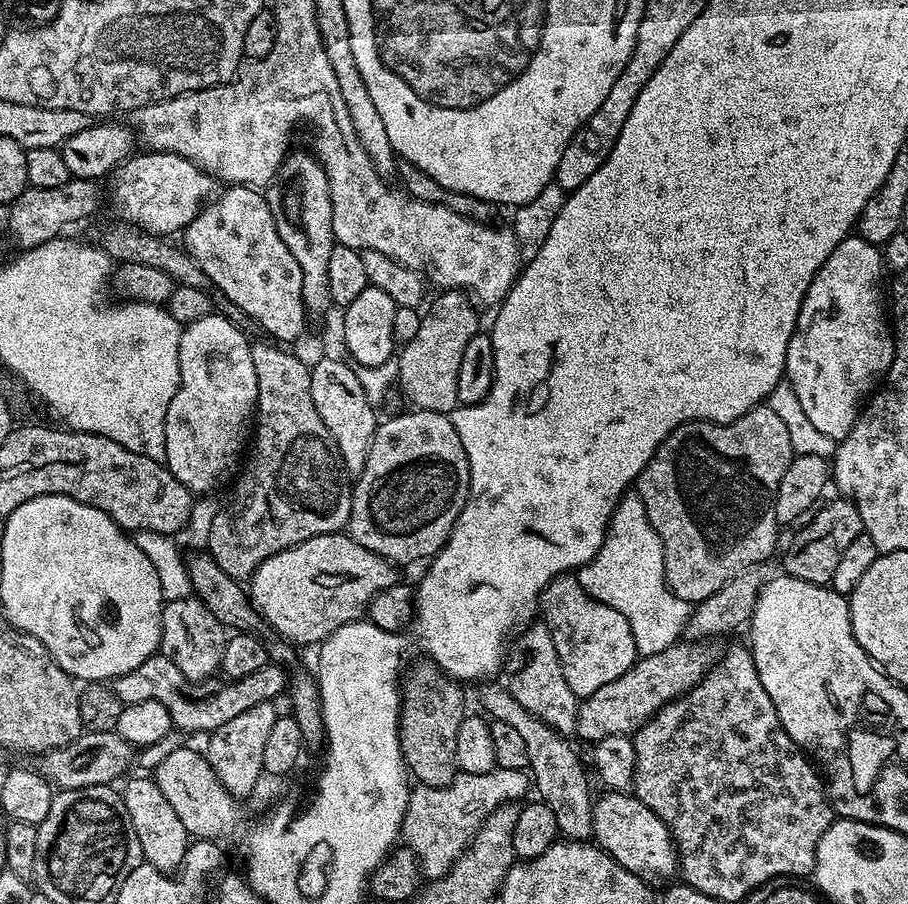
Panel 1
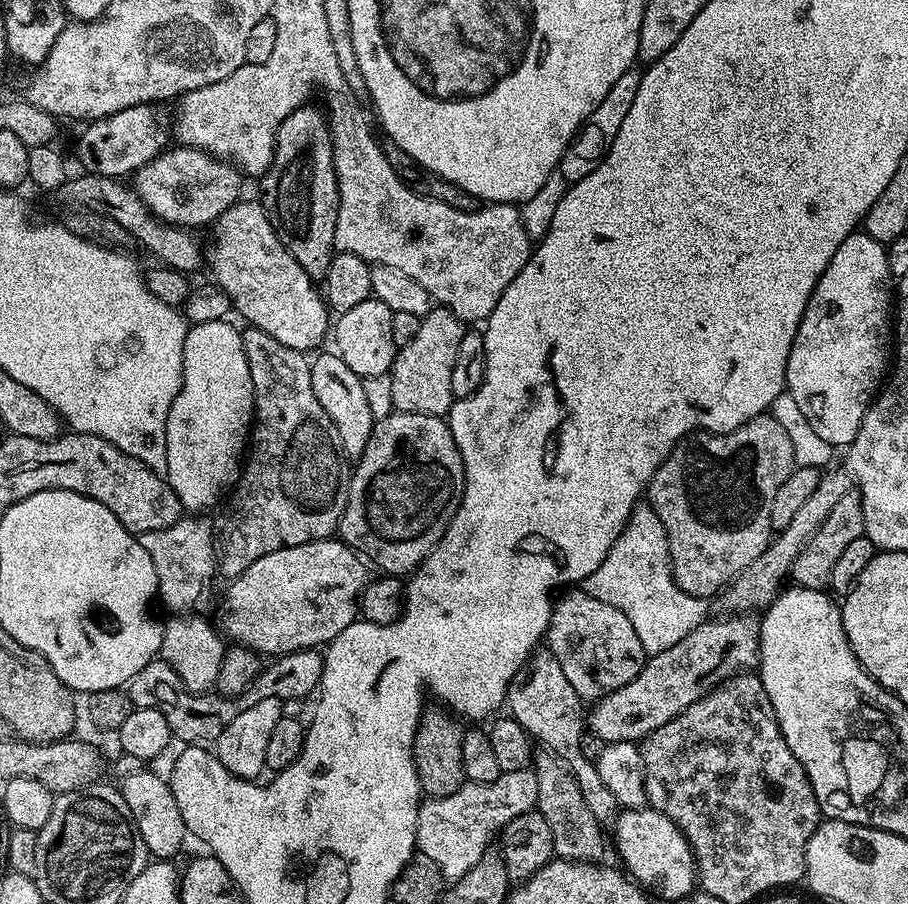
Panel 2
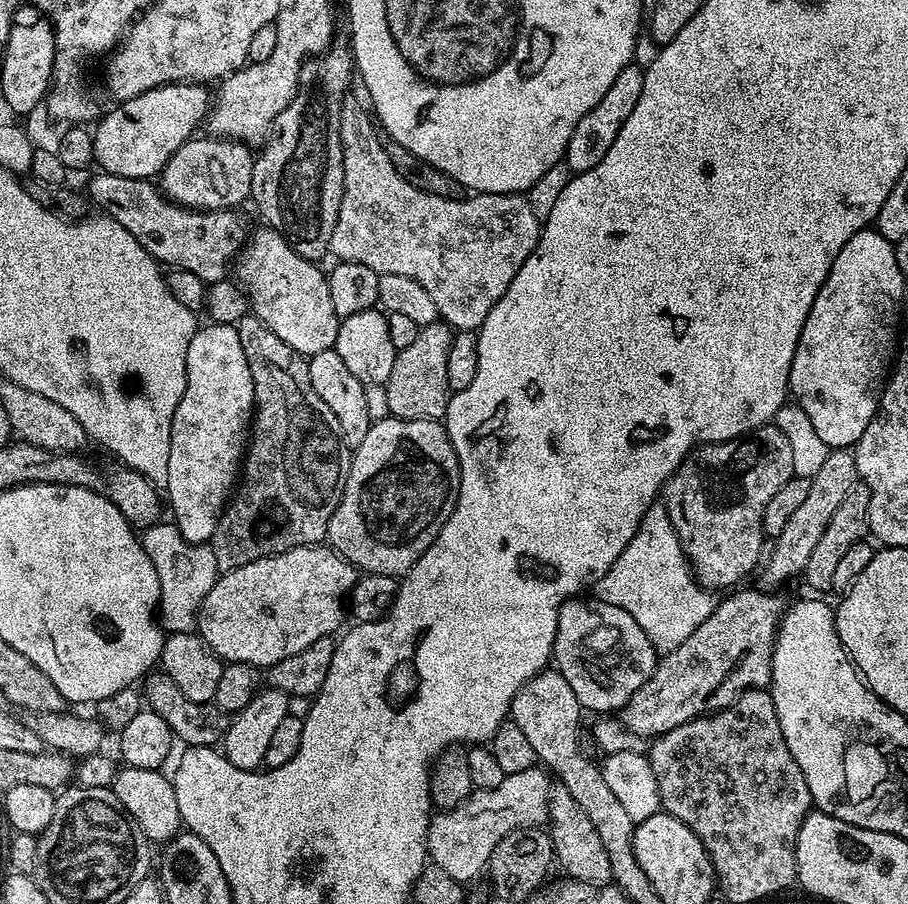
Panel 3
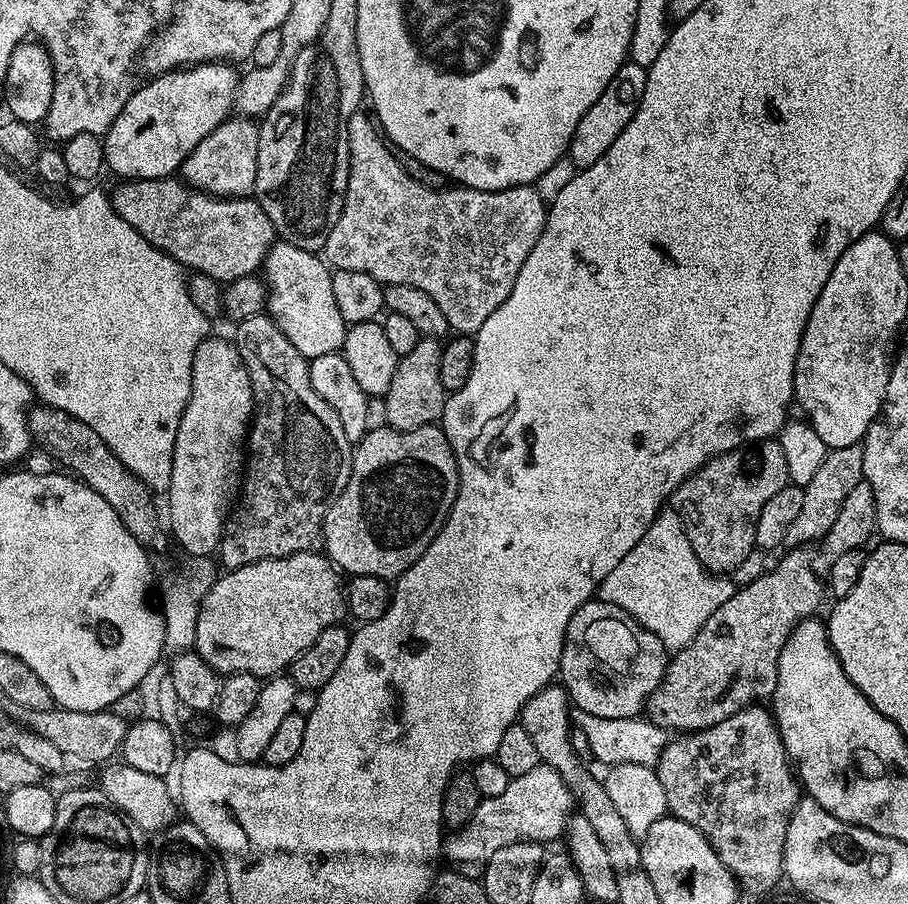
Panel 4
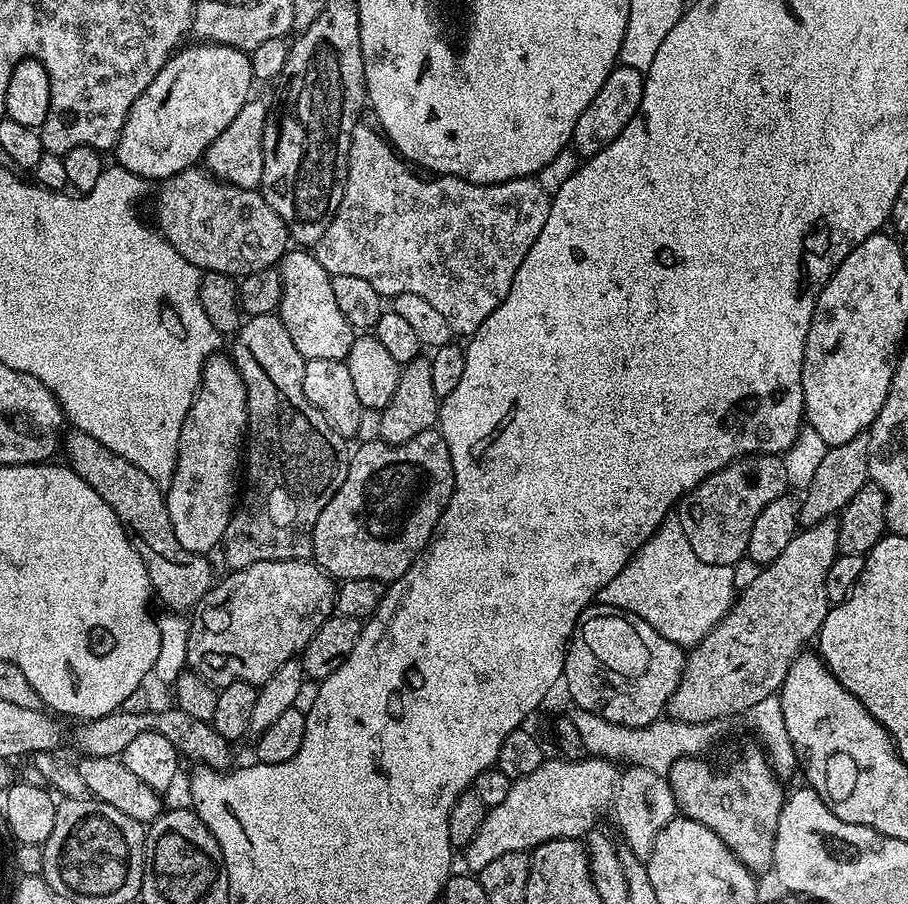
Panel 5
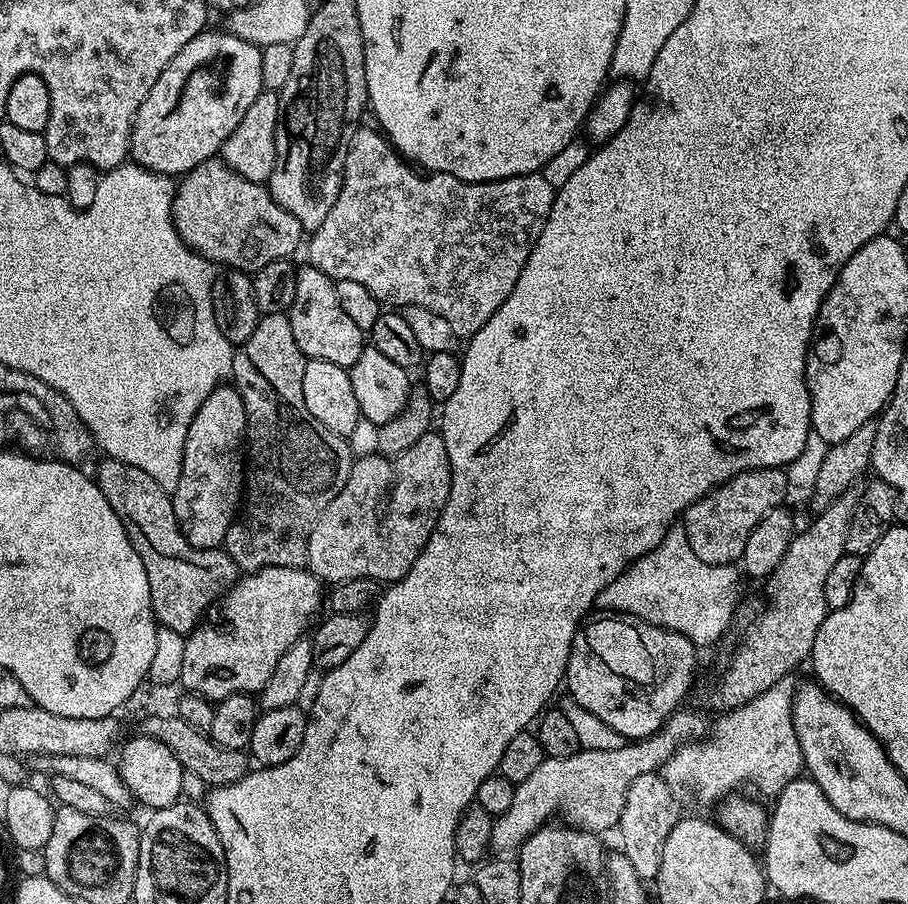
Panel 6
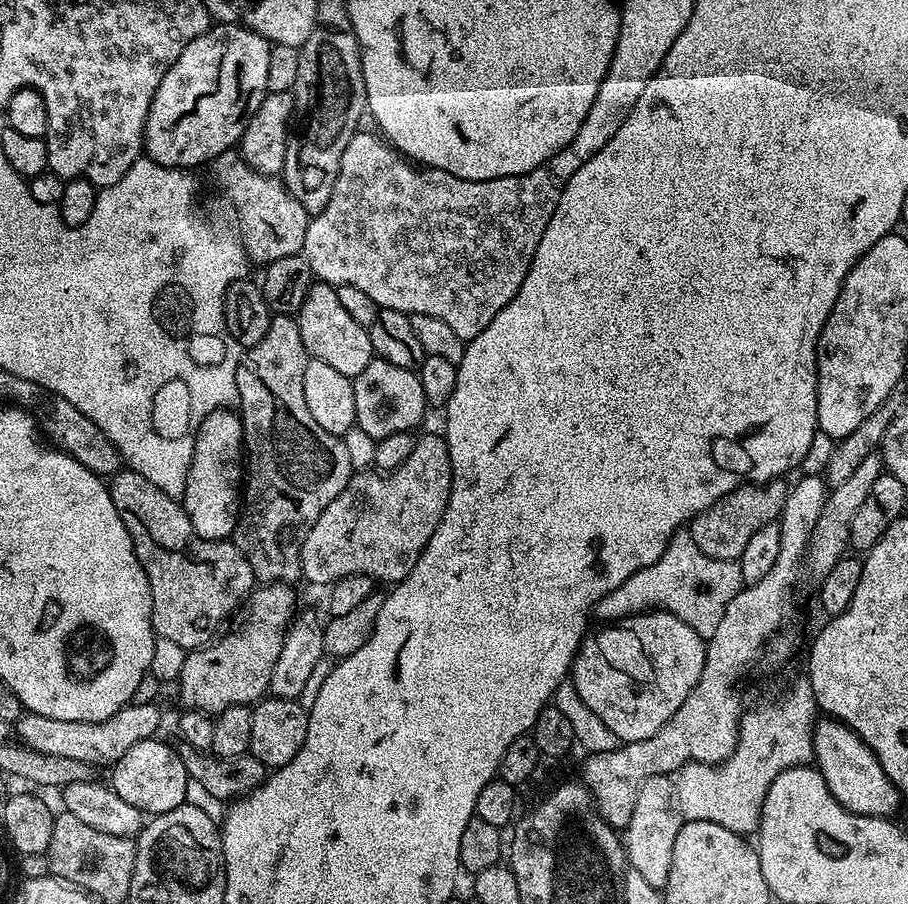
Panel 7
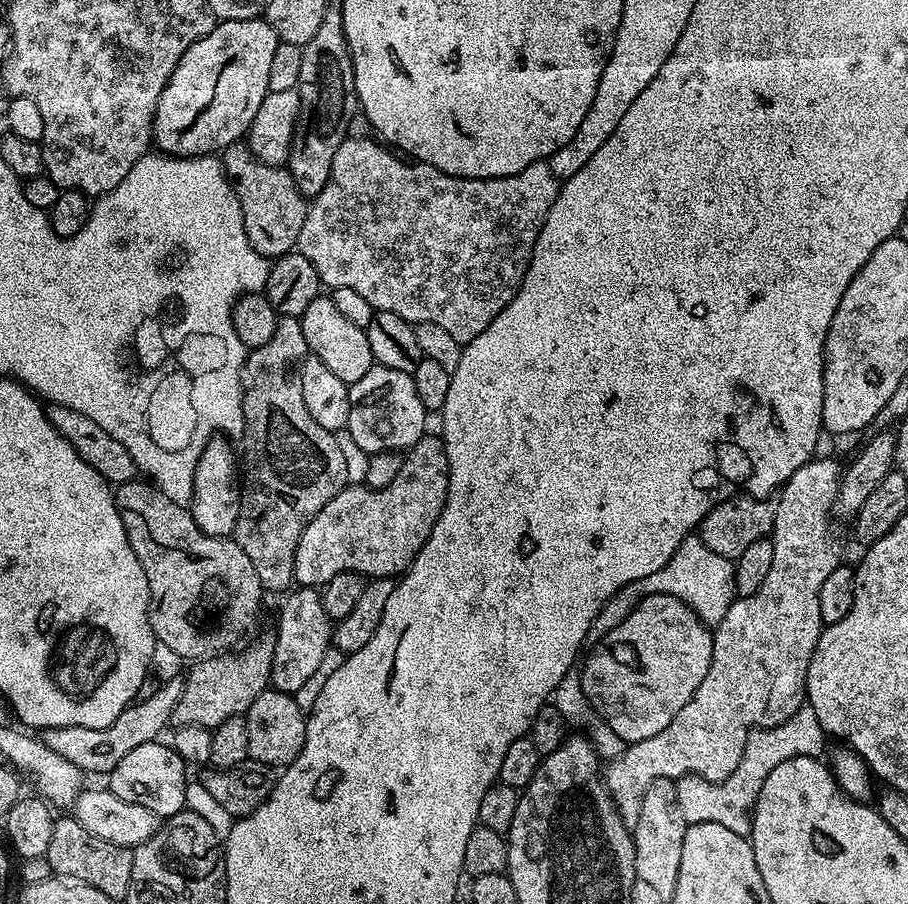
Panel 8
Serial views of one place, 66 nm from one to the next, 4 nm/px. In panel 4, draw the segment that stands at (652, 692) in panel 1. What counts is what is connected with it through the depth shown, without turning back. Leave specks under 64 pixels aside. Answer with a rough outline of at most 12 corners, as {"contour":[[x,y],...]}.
{"contour":[[811,547],[735,589],[647,719],[700,732],[771,697],[826,596]]}

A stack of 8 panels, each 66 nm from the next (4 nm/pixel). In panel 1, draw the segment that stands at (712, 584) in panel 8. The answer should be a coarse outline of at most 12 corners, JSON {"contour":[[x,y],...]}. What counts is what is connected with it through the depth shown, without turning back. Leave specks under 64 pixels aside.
{"contour":[[634,490],[580,567],[586,594],[630,622],[640,656],[684,636],[662,538]]}

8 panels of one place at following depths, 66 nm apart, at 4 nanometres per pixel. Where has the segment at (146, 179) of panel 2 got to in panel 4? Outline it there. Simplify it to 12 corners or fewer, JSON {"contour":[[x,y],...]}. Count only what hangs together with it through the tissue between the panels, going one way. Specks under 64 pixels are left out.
{"contour":[[255,119],[221,122],[184,160],[184,183],[209,196],[251,197]]}

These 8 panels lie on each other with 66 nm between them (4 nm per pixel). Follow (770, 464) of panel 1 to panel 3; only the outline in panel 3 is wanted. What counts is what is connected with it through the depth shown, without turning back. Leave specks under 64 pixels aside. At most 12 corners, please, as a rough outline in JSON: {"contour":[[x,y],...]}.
{"contour":[[775,423],[701,444],[662,489],[692,574],[755,570],[795,475]]}

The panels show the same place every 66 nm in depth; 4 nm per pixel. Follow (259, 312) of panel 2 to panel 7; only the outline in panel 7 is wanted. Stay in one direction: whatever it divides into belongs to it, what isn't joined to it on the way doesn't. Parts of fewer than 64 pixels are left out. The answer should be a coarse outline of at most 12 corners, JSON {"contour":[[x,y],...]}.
{"contour":[[313,283],[295,321],[309,357],[354,378],[374,358],[368,330]]}

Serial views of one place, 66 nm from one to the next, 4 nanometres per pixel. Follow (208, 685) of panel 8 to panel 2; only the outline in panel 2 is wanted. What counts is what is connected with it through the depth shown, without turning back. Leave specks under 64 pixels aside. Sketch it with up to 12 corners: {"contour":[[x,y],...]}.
{"contour":[[339,538],[231,577],[219,627],[268,658],[327,646],[370,579]]}

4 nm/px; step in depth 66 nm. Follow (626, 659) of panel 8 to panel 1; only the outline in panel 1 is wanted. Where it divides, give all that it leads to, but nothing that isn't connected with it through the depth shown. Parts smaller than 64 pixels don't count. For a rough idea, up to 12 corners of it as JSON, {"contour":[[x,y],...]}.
{"contour":[[554,577],[538,608],[577,698],[622,678],[630,622]]}

